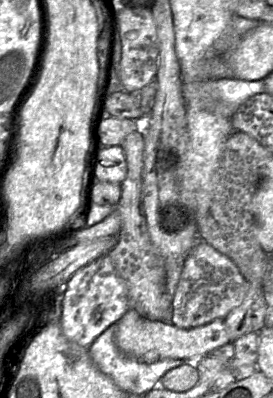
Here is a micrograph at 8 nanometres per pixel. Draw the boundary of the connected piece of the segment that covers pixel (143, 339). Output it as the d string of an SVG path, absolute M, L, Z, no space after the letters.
M128 311L115 323L115 342L126 355L145 363L162 359L179 359L186 362L211 354L215 349L231 342L225 318L218 318L202 326L182 329L171 322L153 321L141 316L137 311Z

